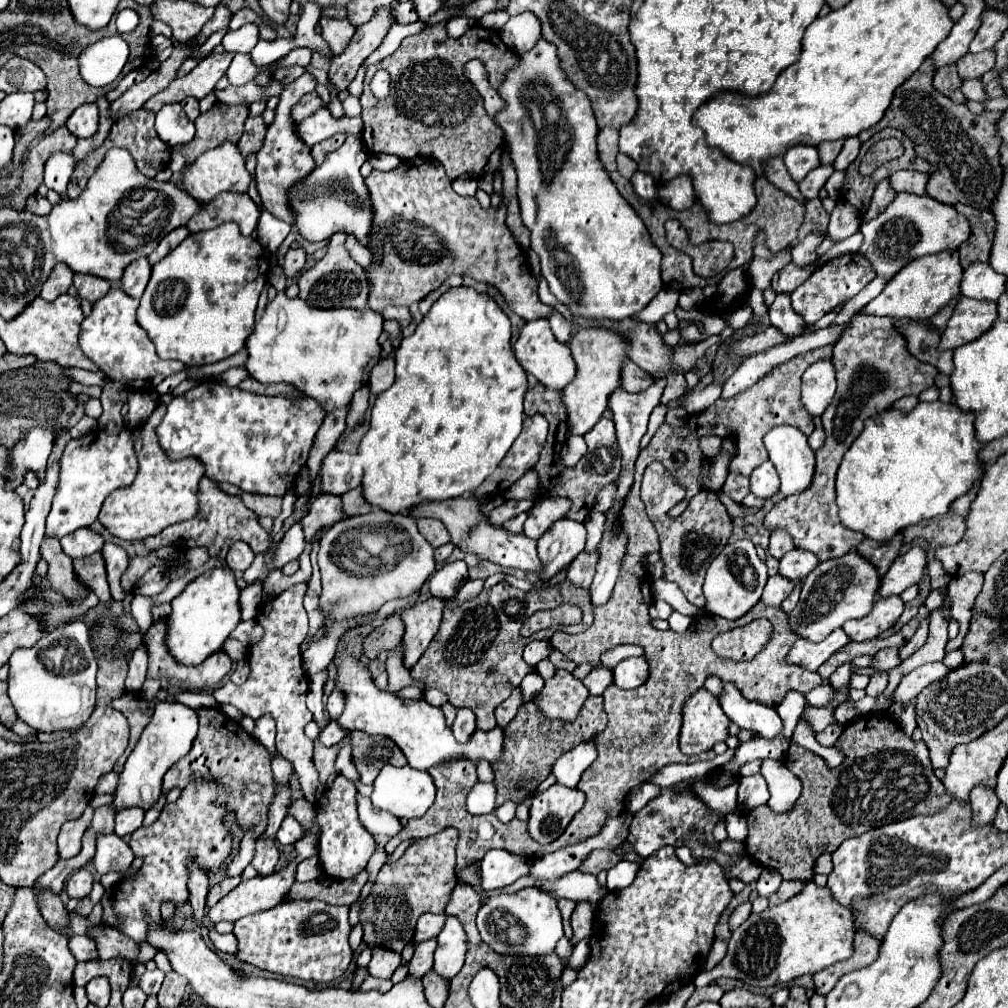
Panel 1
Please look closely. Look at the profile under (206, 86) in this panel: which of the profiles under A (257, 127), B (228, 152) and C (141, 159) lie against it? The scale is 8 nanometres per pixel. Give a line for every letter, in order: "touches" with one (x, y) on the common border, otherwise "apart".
A: apart
B: apart
C: touches (149, 110)

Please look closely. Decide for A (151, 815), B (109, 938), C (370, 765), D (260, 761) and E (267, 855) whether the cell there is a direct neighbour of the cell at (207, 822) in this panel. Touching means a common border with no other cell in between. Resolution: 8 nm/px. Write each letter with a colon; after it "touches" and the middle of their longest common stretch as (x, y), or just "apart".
A: touches (157, 818)
B: touches (126, 935)
C: apart
D: touches (219, 794)
E: apart

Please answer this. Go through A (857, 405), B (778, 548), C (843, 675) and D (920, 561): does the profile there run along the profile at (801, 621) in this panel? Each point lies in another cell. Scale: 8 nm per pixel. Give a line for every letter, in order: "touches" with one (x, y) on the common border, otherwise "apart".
A: touches (837, 556)
B: apart
C: apart
D: touches (878, 587)

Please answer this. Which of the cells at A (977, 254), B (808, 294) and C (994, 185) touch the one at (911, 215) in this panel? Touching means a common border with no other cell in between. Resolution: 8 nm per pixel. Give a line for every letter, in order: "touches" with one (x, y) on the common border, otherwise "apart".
A: touches (966, 220)
B: touches (869, 261)
C: touches (939, 200)

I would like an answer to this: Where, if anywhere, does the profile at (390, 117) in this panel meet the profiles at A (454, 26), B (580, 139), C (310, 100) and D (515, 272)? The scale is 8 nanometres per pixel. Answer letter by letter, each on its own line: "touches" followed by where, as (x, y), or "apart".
A: touches (451, 36)
B: touches (502, 131)
C: apart
D: touches (436, 160)

